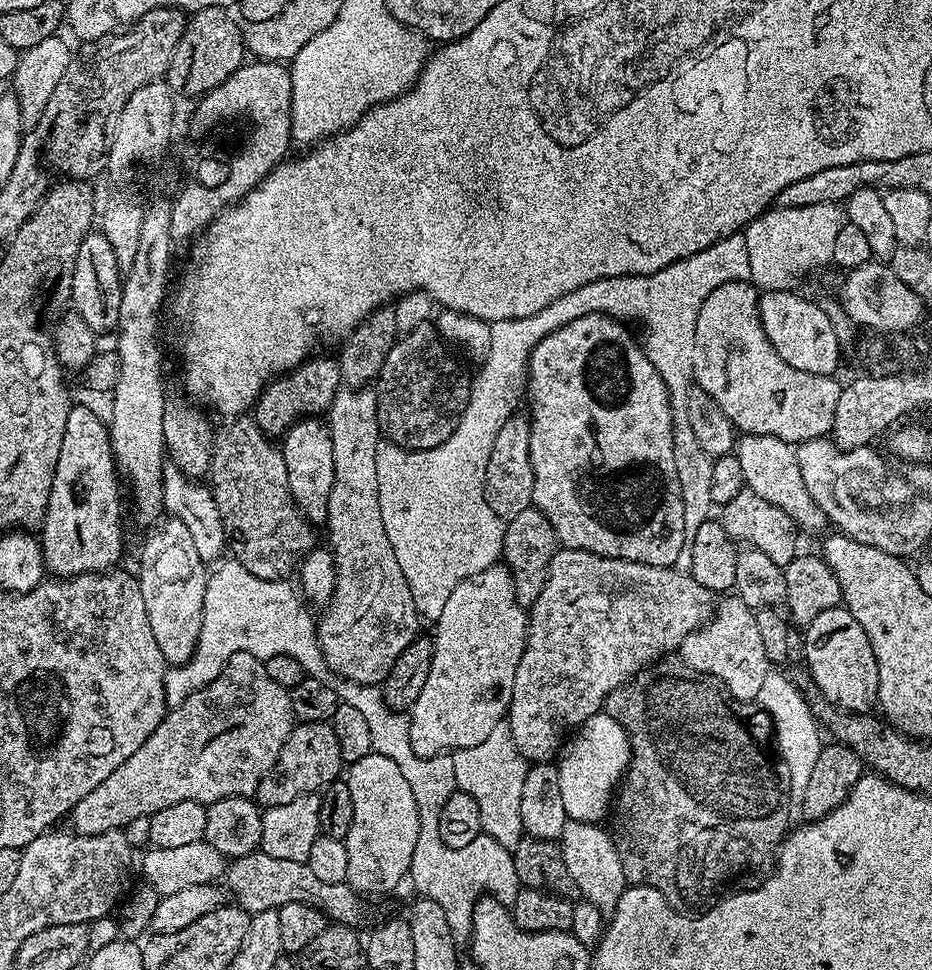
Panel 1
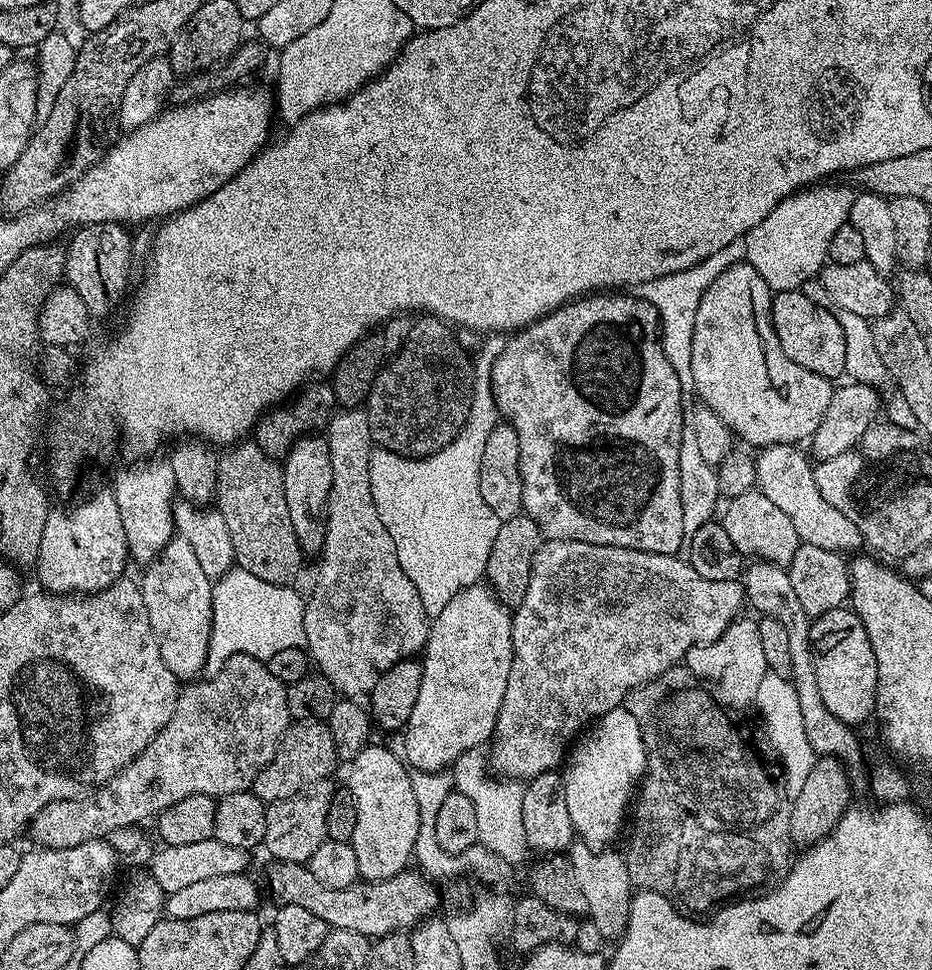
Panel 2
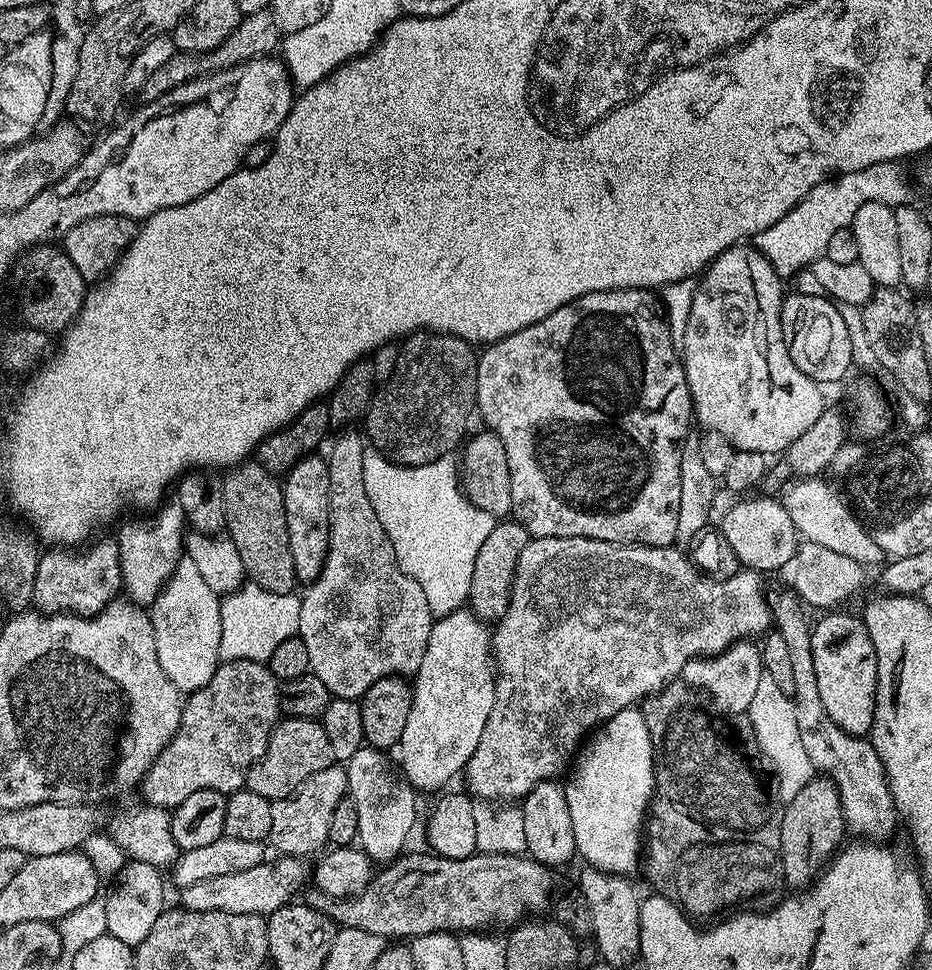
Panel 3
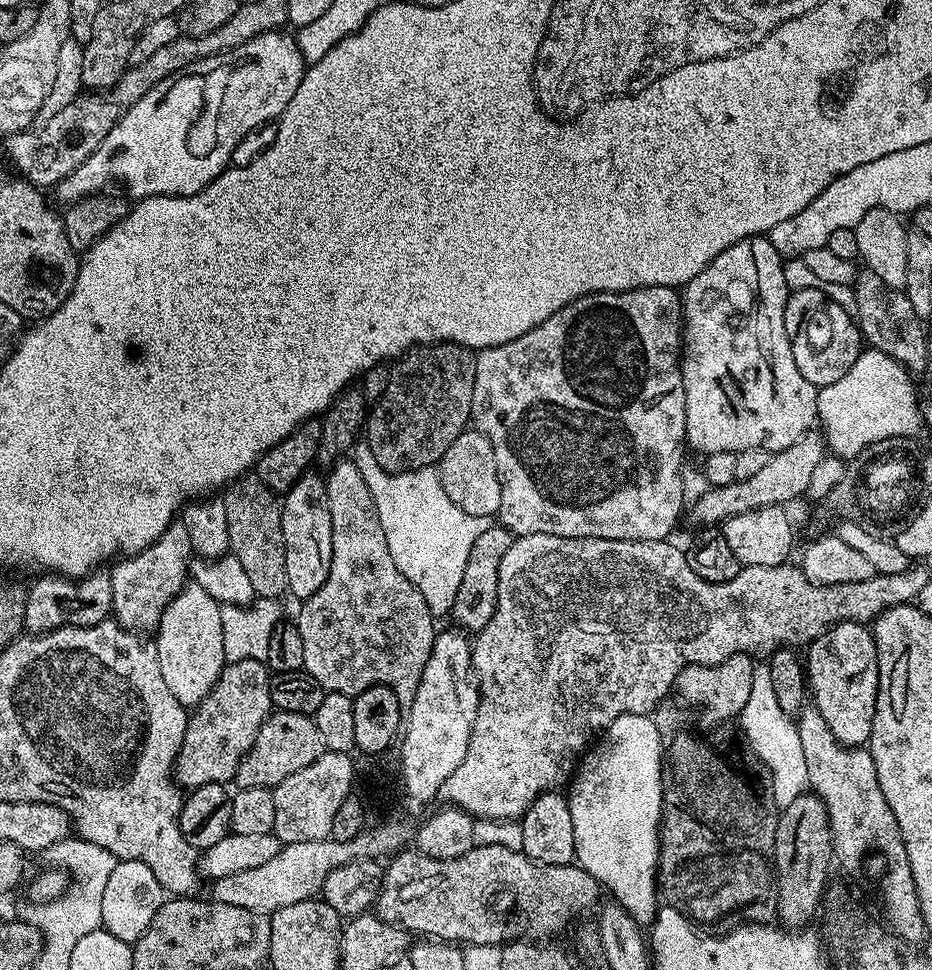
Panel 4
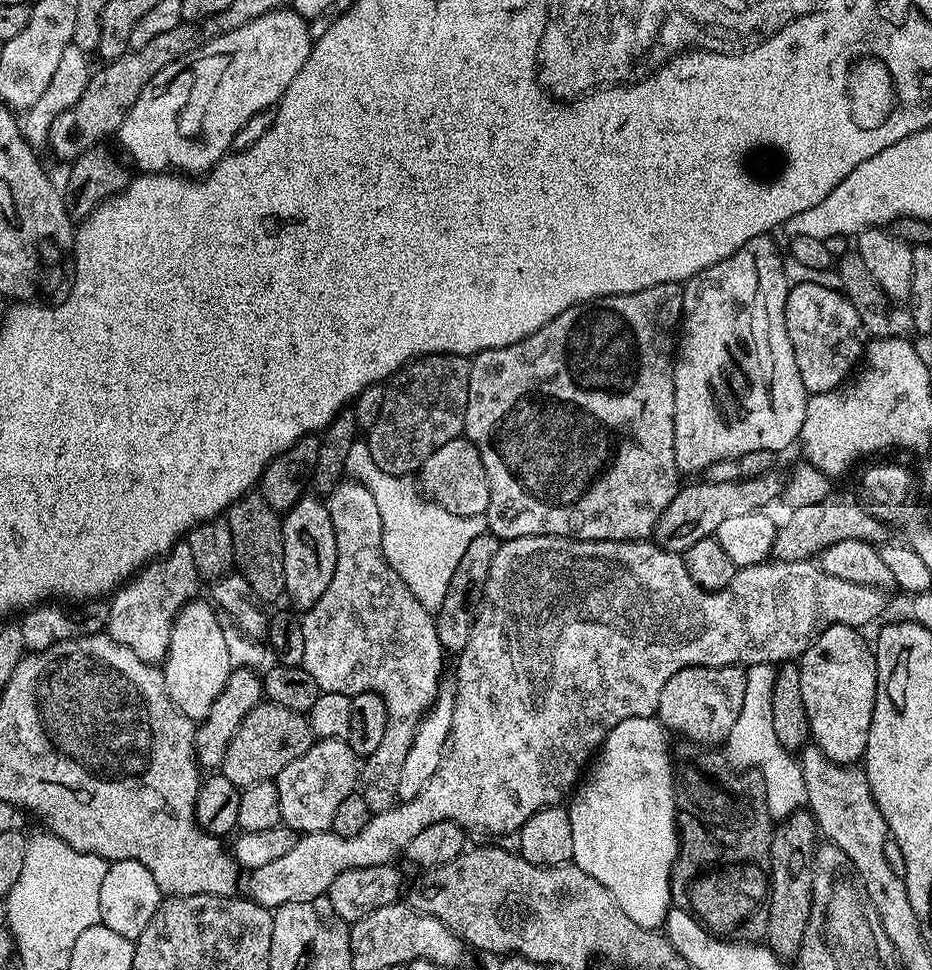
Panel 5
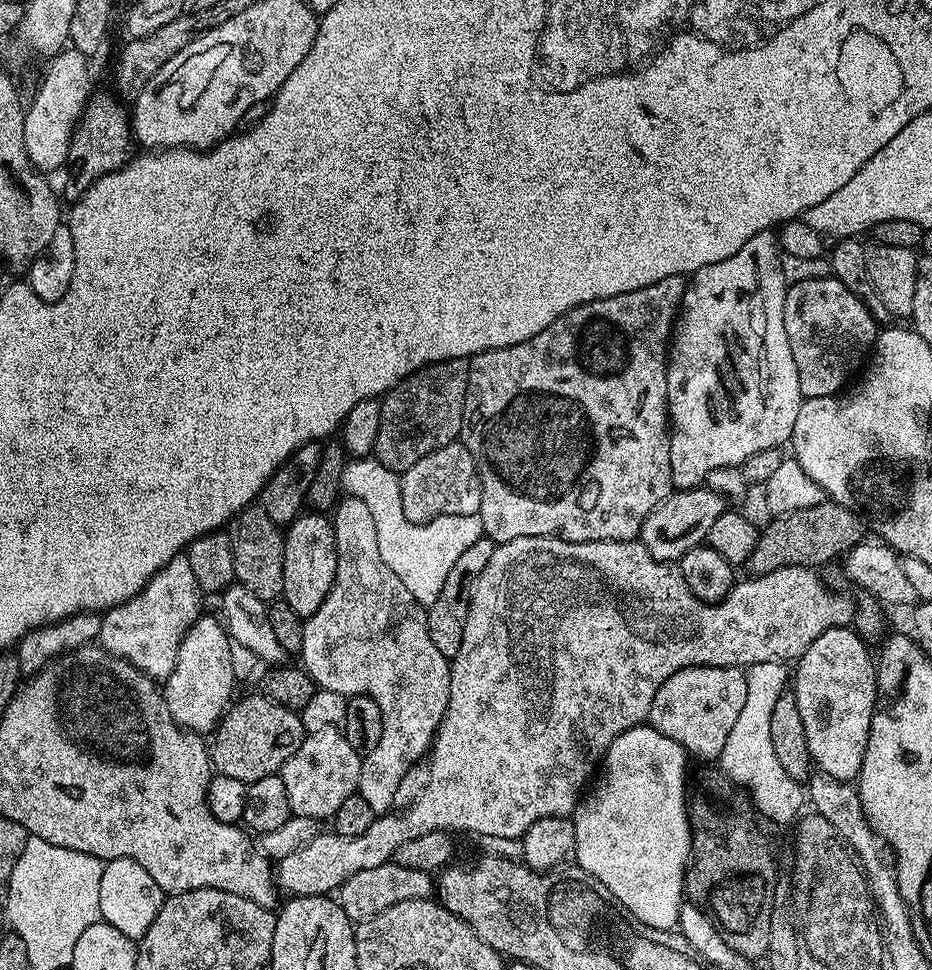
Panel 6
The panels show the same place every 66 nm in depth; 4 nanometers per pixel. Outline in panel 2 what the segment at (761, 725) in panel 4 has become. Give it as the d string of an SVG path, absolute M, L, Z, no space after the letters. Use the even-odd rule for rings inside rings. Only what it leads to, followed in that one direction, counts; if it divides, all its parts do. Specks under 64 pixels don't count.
M769 670L766 678L762 678L756 695L755 711L760 711L764 719L764 728L768 731L768 740L774 751L780 755L779 767L784 773L784 785L789 797L797 796L806 783L810 770L814 770L817 754L810 746L810 738L802 730L802 710L798 707L798 694L794 694L794 686L789 677Z

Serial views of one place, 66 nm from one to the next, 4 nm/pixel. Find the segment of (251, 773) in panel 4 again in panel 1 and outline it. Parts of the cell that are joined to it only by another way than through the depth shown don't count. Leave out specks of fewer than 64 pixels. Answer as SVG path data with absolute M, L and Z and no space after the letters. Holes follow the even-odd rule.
M297 723L290 738L286 738L274 766L262 778L262 782L258 782L254 799L264 808L286 806L286 802L294 802L294 798L299 796L319 793L341 775L340 767L340 747L331 723Z

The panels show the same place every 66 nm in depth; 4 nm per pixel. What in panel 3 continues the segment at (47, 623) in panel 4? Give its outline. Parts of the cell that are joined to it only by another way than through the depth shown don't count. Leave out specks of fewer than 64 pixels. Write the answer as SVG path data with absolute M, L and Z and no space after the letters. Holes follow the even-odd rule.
M93 539L79 550L56 546L41 555L38 574L34 574L32 602L35 611L69 616L96 616L110 601L117 599L119 592L116 591L121 591L124 582L120 546L115 539L100 539Z

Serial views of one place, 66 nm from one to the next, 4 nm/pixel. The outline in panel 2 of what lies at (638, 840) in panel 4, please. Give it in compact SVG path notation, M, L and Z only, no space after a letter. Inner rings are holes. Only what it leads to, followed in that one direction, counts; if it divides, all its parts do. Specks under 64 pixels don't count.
M624 706L600 717L571 745L562 775L572 830L583 843L604 850L619 834L620 827L622 832L626 813L644 775L647 757L638 718L634 718Z

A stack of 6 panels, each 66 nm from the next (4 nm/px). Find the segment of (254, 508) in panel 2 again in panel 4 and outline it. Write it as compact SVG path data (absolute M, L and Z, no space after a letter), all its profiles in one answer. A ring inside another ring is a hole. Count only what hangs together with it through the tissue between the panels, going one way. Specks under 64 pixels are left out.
M245 474L223 489L226 526L230 530L230 552L241 562L257 597L275 600L288 592L286 546L282 538L281 501L254 474Z

